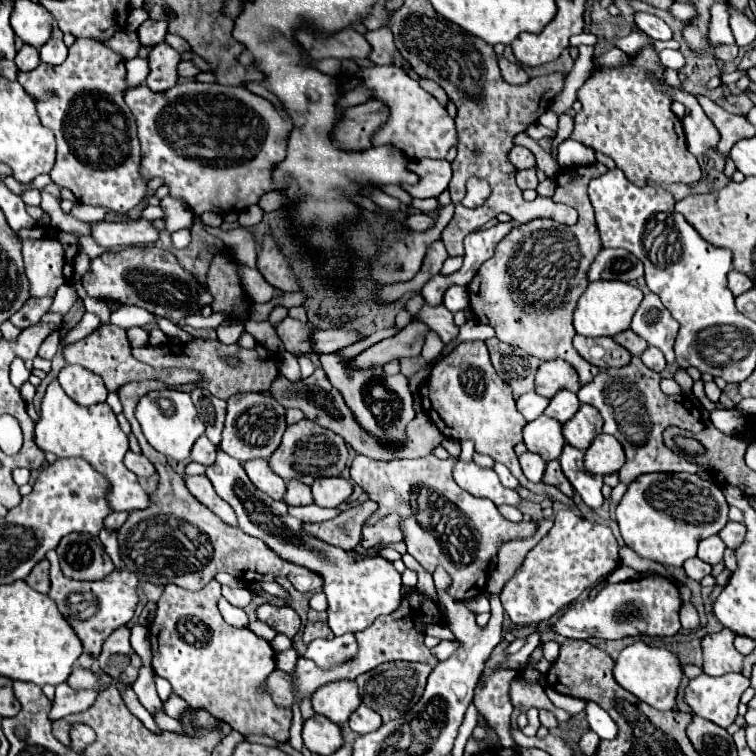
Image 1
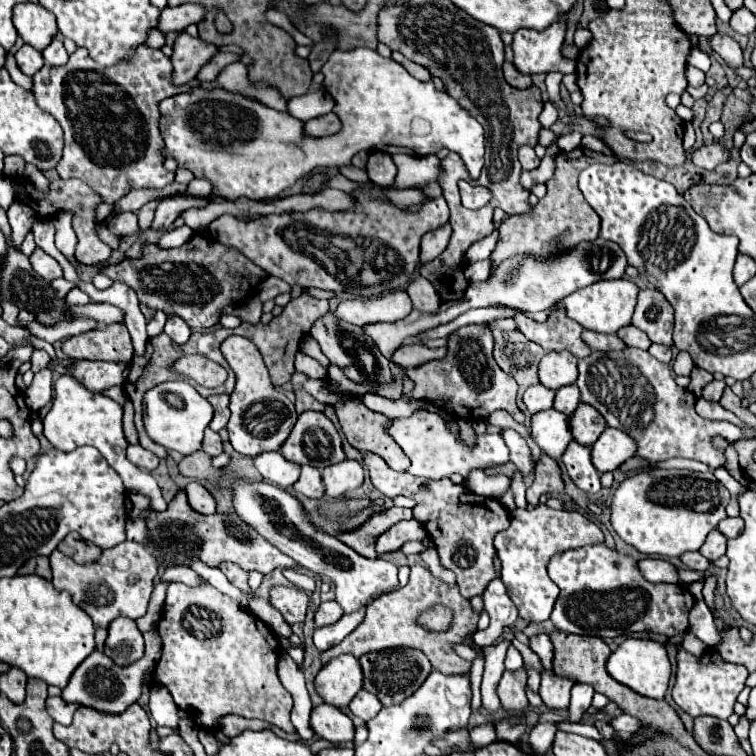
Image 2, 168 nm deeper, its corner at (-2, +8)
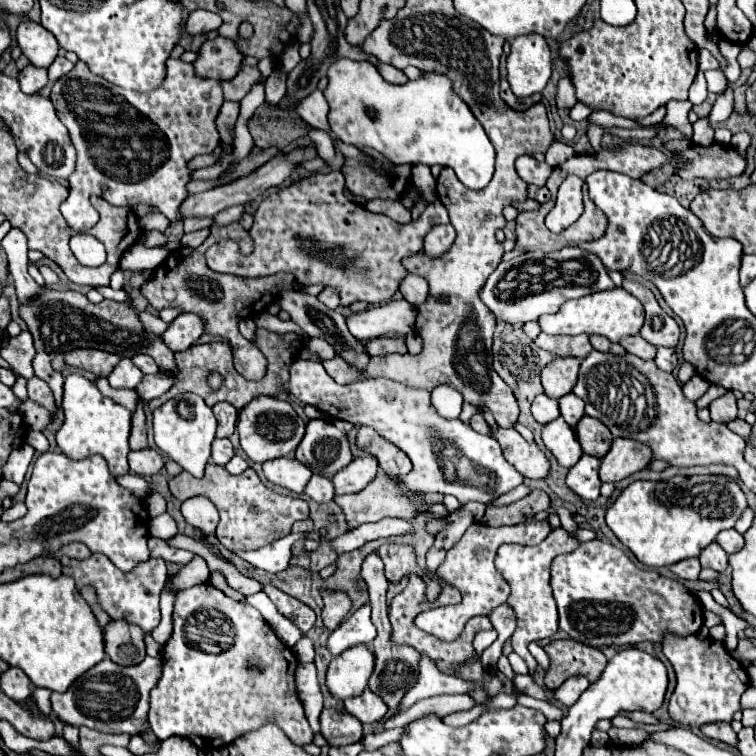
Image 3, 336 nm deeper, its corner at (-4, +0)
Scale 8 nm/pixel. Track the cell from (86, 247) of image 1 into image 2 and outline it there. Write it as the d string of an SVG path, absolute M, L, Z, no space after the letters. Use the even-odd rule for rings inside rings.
M116 213L112 221L108 223L108 229L120 237L134 235L138 231L138 219L136 213Z

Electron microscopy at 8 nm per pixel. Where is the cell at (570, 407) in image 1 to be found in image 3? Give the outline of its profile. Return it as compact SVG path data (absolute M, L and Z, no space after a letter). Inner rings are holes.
M568 393L568 395L560 397L558 403L560 403L560 413L562 413L564 421L574 429L576 423L584 415L584 401L580 401L580 397L576 397L574 393Z

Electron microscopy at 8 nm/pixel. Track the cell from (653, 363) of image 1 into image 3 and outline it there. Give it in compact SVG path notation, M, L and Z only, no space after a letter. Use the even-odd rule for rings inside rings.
M658 347L658 353L656 353L654 363L656 363L662 371L674 371L676 365L678 365L676 351L674 351L674 349L668 349L668 347Z

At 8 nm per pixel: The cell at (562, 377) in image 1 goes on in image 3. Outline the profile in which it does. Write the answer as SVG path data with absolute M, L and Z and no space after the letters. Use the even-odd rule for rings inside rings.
M560 357L550 361L542 373L544 393L552 399L560 399L562 395L572 393L578 379L578 367L580 361L572 357Z

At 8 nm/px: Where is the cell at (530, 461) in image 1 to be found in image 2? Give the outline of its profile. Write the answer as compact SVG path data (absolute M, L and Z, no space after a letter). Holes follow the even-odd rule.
M504 429L502 431L502 439L510 449L510 461L526 475L532 471L532 461L530 461L530 449L526 445L526 441L512 429Z

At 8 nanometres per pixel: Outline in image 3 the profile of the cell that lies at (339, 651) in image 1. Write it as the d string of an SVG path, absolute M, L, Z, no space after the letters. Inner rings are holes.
M366 603L362 605L354 615L344 619L344 623L330 633L328 637L328 651L336 657L348 647L354 647L358 643L370 643L376 637L376 627L370 621L370 611L372 607Z

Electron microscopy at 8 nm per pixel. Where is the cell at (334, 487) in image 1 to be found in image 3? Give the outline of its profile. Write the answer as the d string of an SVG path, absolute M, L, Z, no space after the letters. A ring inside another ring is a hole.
M366 455L366 457L352 459L344 469L340 469L332 477L334 493L336 495L360 493L360 489L364 489L364 485L368 485L368 481L376 477L376 473L378 473L378 461L374 457Z

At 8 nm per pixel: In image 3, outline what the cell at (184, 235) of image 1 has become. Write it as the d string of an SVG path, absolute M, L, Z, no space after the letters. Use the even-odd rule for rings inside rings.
M132 245L122 261L120 267L128 269L128 271L138 271L138 269L156 269L158 265L164 263L164 259L170 255L170 249L166 245L158 245L158 247L144 247L144 245Z

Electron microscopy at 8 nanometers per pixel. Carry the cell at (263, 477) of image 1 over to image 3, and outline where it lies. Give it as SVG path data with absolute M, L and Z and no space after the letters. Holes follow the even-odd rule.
M280 457L276 461L266 461L264 465L264 475L270 483L284 487L296 495L300 495L312 475L312 471L296 461L294 457Z

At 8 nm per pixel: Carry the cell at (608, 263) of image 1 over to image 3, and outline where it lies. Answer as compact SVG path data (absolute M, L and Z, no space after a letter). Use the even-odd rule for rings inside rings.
M570 245L552 253L528 251L500 263L480 289L480 299L498 319L522 325L526 321L536 321L544 313L556 313L568 299L578 299L612 287L614 283L600 257Z

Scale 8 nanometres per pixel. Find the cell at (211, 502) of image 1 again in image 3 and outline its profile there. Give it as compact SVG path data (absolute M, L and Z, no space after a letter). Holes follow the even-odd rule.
M190 497L182 503L182 515L184 519L204 533L214 533L218 525L218 511L206 497Z

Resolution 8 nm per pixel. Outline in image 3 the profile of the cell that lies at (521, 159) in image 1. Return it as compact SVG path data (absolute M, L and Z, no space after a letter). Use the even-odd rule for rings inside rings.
M522 155L518 161L516 161L516 171L518 175L526 181L526 183L532 183L532 185L546 185L550 173L552 173L552 167L548 163L538 163L534 157L530 155Z

